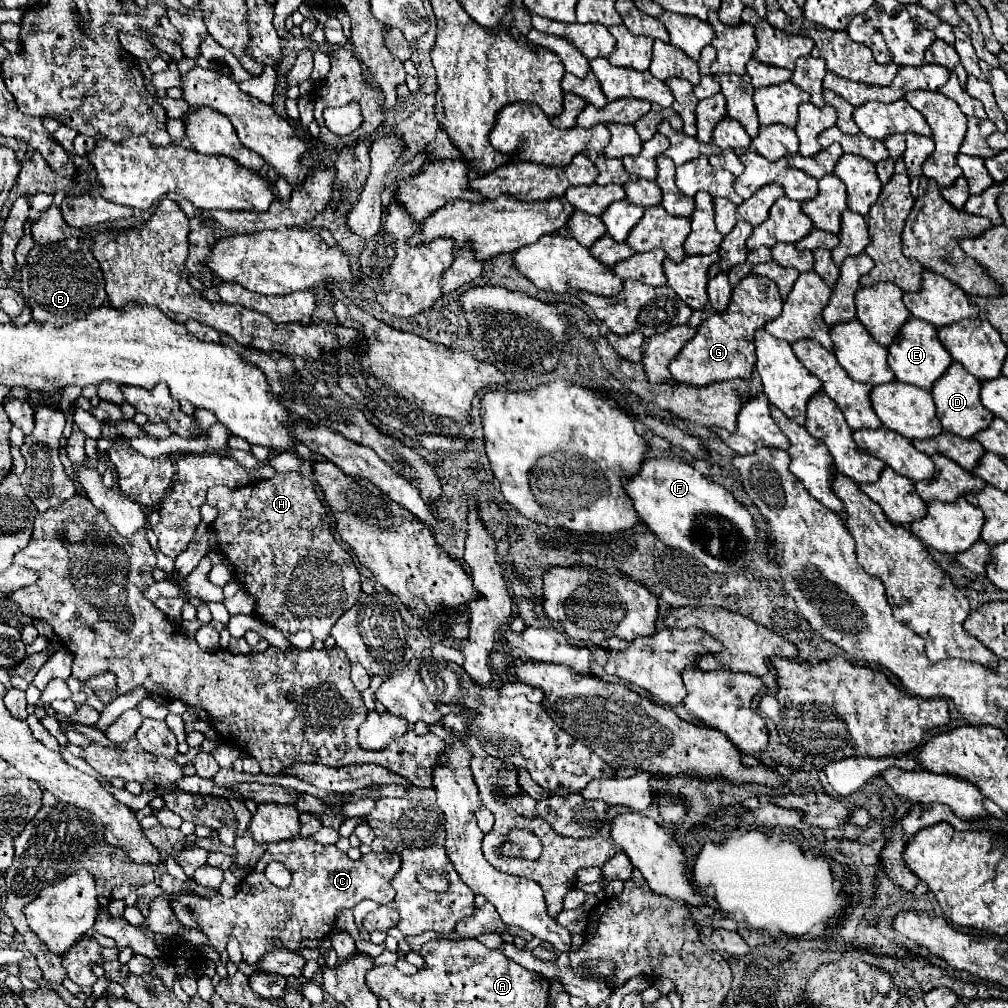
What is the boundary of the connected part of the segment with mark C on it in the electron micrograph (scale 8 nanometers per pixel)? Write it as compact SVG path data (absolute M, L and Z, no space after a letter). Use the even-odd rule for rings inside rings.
M295 838L295 840L269 844L269 848L259 858L253 872L241 880L237 896L223 898L221 894L217 894L215 898L201 898L201 896L193 896L193 894L179 894L179 896L171 898L171 906L173 906L177 920L185 928L197 928L197 930L205 932L209 938L207 944L217 948L217 952L225 950L229 936L235 936L241 944L243 958L249 964L255 964L265 952L271 952L275 948L271 944L273 938L279 938L283 944L287 944L287 948L301 950L301 944L299 944L301 940L328 937L335 926L335 918L341 910L353 908L365 898L375 900L379 904L391 904L395 898L395 890L391 888L389 882L399 870L401 870L401 858L395 852L369 852L369 854L361 856L361 860L353 862L345 852L337 850L337 846L323 846L311 838ZM269 862L281 862L291 872L291 884L287 888L275 888L265 878L265 866Z

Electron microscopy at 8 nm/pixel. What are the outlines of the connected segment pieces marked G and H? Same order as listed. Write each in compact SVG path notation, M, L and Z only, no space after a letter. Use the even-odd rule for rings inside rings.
M749 274L741 284L733 288L729 308L721 314L709 316L699 328L693 340L685 344L681 356L671 364L671 376L689 386L707 386L713 382L749 378L755 366L754 334L769 320L781 314L783 300L779 296L777 284L765 276Z
M285 472L235 490L213 486L207 492L207 502L219 510L219 518L211 524L219 542L217 548L235 568L235 578L255 596L255 616L277 626L287 638L299 630L309 630L315 640L325 640L343 612L357 602L361 576L351 552L337 540L331 516L319 500L313 482L299 472Z

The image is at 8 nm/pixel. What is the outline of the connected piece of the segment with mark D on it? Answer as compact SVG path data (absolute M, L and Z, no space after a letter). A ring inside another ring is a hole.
M953 362L947 368L947 372L933 384L931 394L935 398L937 416L945 432L951 432L961 438L973 438L977 432L985 430L991 424L991 412L981 404L979 390L981 390L979 380L973 374L969 374L959 362Z

